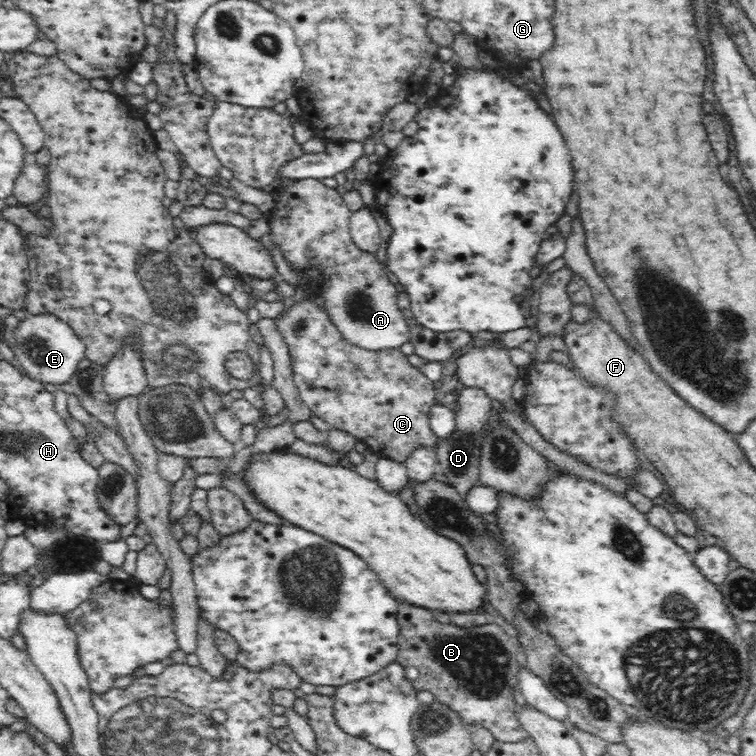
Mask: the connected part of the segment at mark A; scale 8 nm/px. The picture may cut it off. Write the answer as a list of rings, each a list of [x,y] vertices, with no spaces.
[[[316,178],[300,179],[287,185],[282,184],[271,192],[274,207],[267,216],[271,224],[271,242],[276,242],[284,253],[290,269],[302,280],[306,280],[313,296],[320,301],[323,310],[338,327],[339,332],[350,343],[370,351],[400,348],[409,341],[410,327],[402,309],[397,305],[394,279],[384,269],[374,254],[360,250],[349,231],[351,210],[335,188],[327,187]]]

